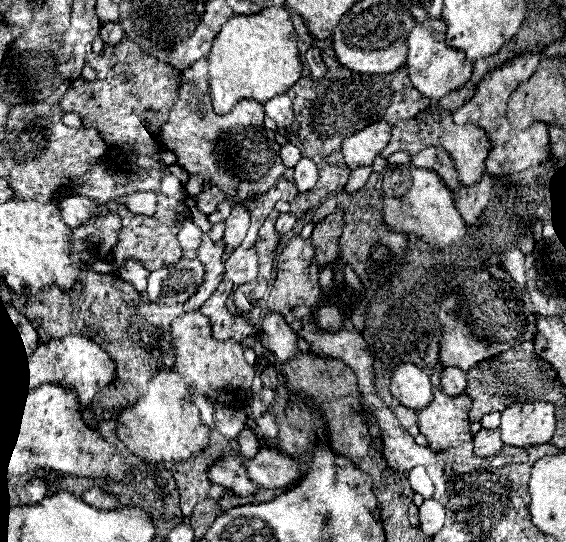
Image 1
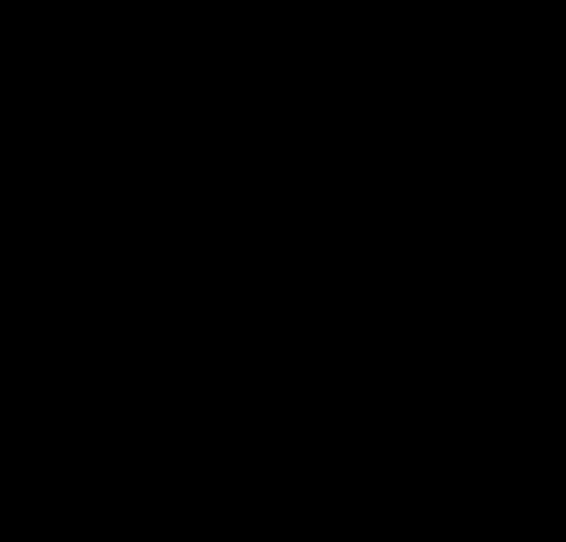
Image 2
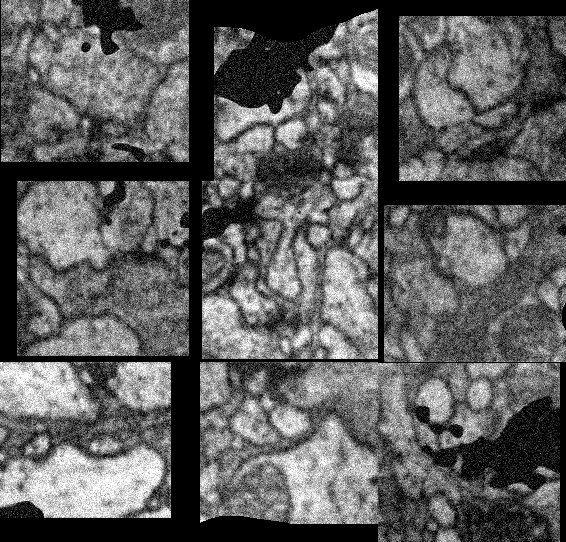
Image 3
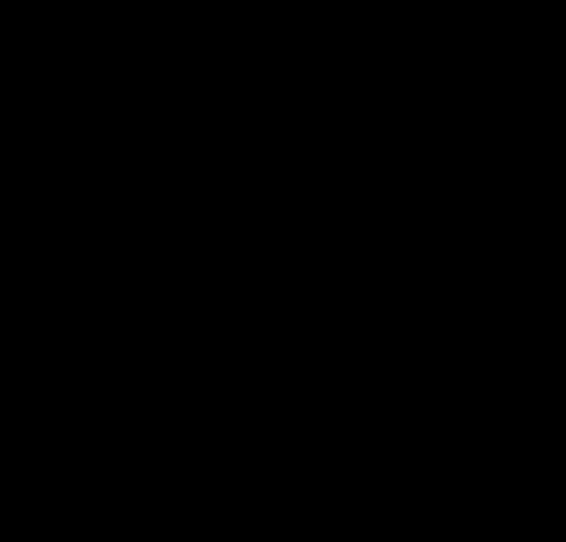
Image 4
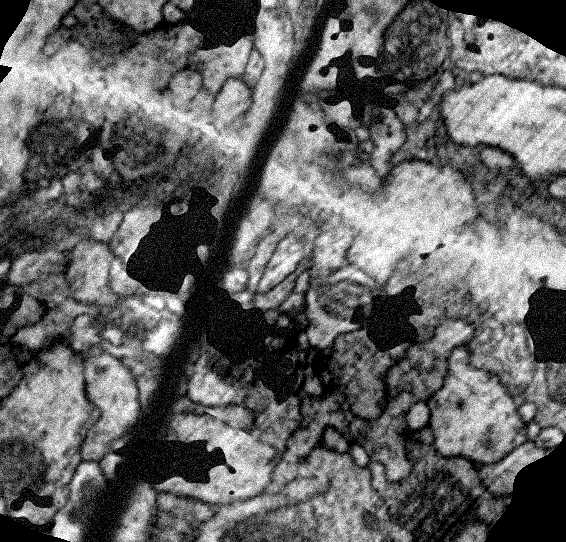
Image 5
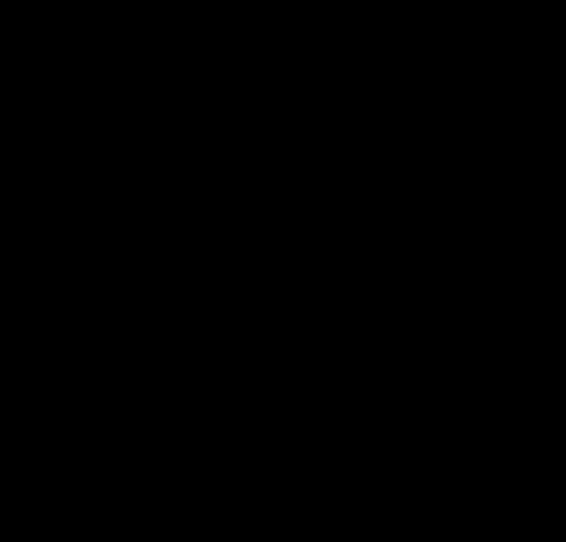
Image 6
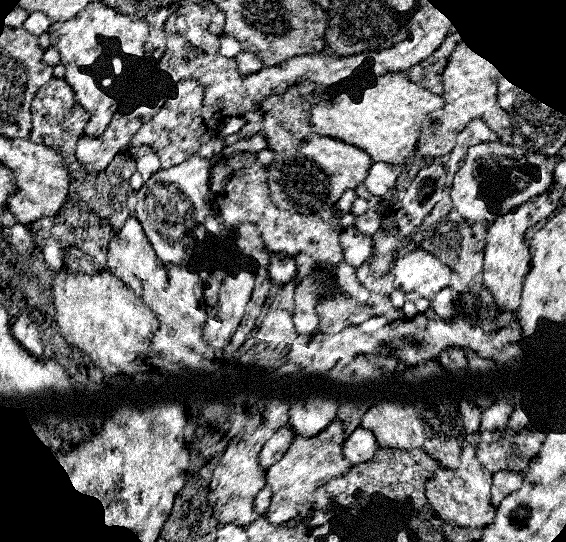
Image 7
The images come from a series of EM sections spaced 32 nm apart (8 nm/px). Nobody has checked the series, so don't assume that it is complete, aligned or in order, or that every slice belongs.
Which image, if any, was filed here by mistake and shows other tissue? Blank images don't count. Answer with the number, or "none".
none

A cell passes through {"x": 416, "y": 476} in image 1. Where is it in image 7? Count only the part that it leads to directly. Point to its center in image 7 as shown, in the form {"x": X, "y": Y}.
{"x": 229, "y": 540}

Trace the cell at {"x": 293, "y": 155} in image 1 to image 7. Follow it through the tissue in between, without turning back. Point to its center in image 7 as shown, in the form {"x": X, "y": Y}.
{"x": 370, "y": 223}

